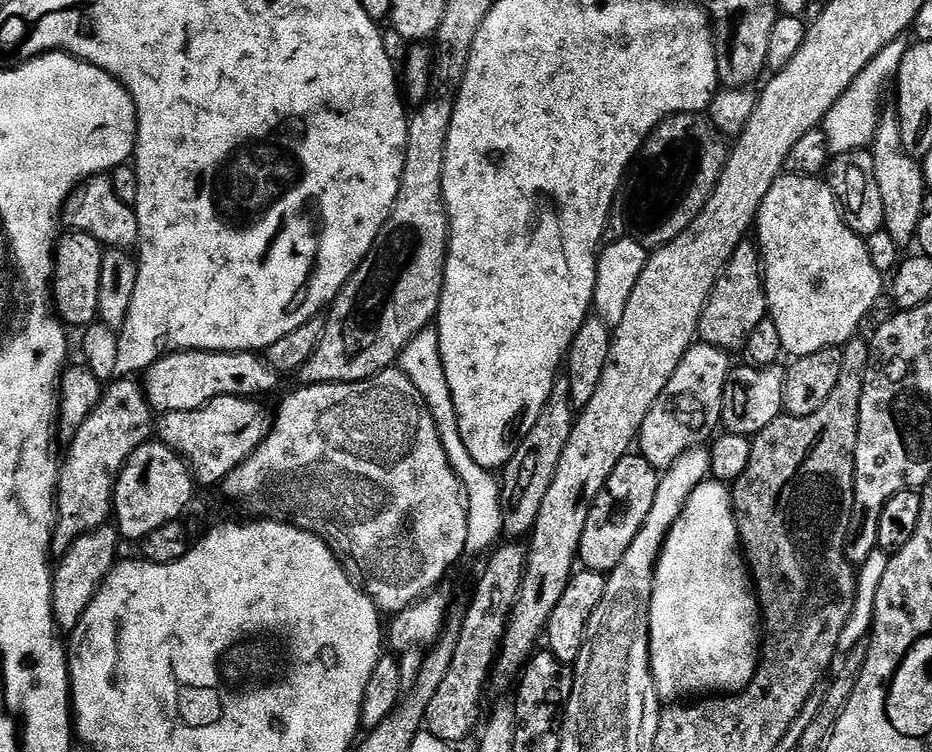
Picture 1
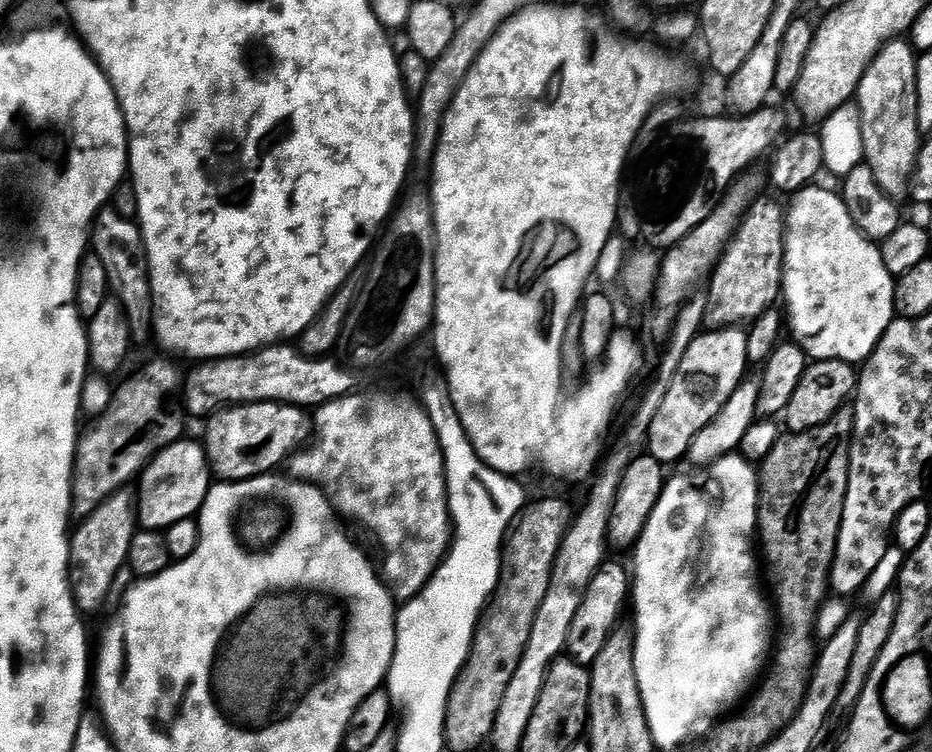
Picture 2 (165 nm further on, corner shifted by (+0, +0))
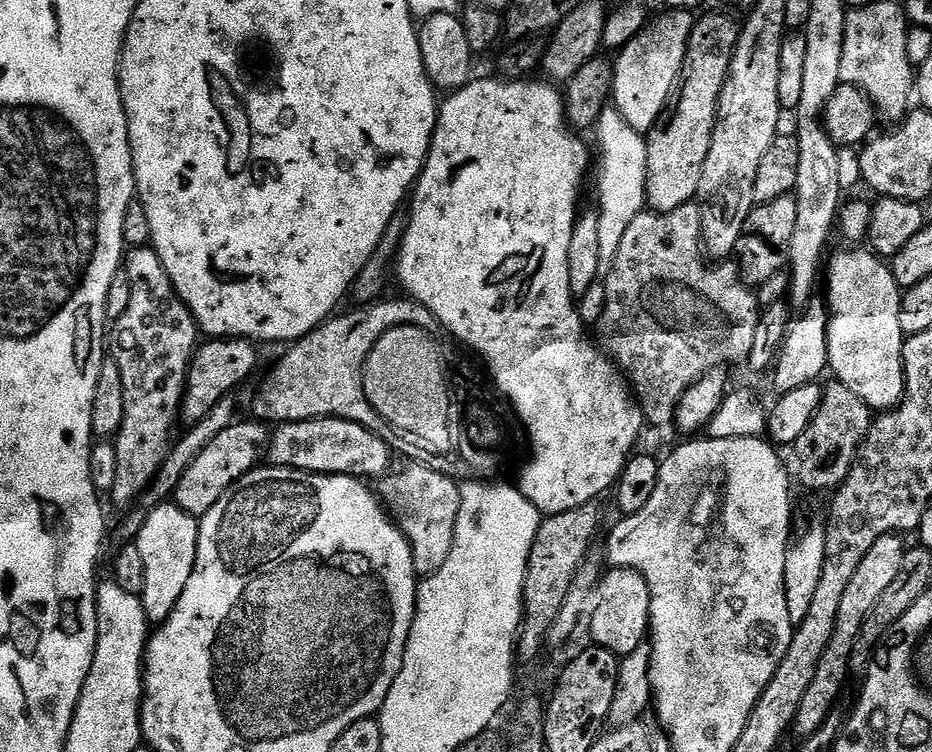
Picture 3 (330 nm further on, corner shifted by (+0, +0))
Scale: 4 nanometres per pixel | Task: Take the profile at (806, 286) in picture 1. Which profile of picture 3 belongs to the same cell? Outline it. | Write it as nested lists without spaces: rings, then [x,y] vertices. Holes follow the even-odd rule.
[[[860,246],[849,248],[852,248],[849,252],[838,253],[832,261],[829,259],[826,264],[826,276],[828,272],[828,296],[826,295],[826,303],[828,305],[828,367],[831,375],[836,375],[833,377],[839,383],[850,386],[850,390],[854,390],[854,394],[858,394],[858,398],[862,398],[862,402],[866,402],[868,408],[873,410],[895,410],[899,408],[900,402],[904,398],[904,341],[906,337],[902,330],[902,322],[898,322],[902,289],[894,282],[894,274],[891,267],[875,252],[871,250],[863,252]]]

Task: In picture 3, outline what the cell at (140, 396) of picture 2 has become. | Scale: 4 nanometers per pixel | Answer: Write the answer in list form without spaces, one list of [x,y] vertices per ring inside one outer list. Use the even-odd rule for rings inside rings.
[[[212,338],[204,343],[197,347],[188,368],[188,386],[184,389],[182,405],[182,420],[188,426],[202,422],[202,418],[206,418],[224,396],[233,395],[235,388],[256,368],[257,345],[251,340]]]

